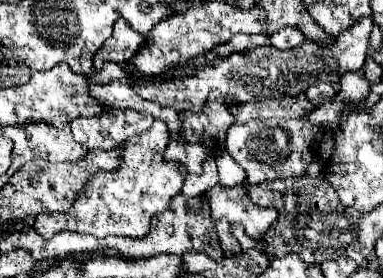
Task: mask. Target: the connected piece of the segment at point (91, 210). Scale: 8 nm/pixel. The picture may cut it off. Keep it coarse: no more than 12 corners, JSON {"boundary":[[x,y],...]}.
{"boundary":[[167,125],[121,143],[121,167],[97,171],[67,213],[41,213],[61,229],[145,237],[187,175],[163,161]]}

